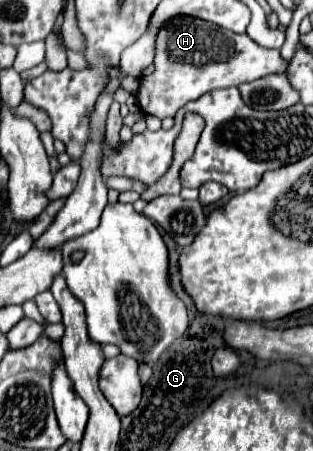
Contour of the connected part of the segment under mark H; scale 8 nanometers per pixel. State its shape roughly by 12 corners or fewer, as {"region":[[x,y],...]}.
{"region":[[198,18],[158,34],[142,112],[162,120],[208,90],[286,72],[262,48]]}

